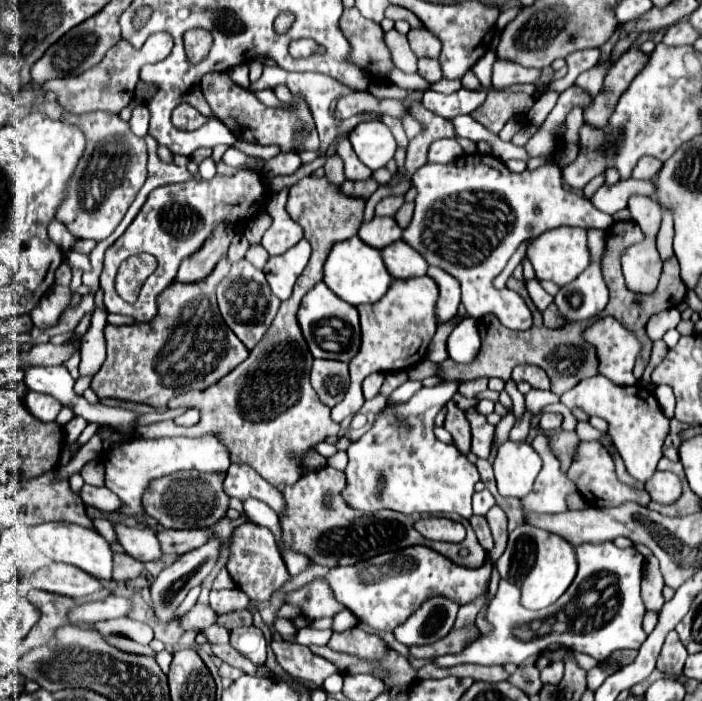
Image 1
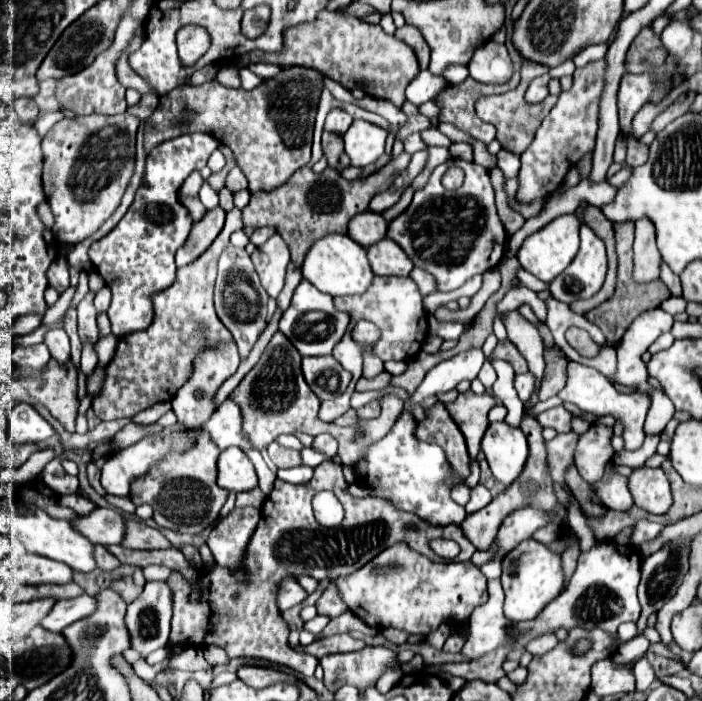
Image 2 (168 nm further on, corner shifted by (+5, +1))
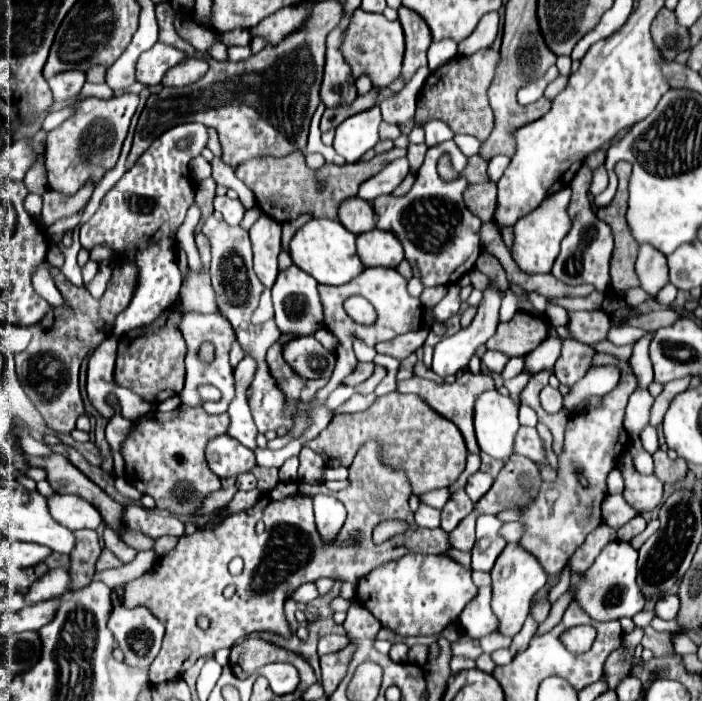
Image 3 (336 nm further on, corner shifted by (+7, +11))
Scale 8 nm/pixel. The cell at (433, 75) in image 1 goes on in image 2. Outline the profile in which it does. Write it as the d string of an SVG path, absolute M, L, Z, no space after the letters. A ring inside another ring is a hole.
M328 10L318 14L318 22L306 22L306 26L286 30L286 50L282 50L282 54L262 54L262 50L252 50L246 54L246 60L270 62L276 66L310 66L348 90L360 88L368 96L390 100L396 106L406 100L404 90L420 72L414 50L410 50L410 46L406 46L402 40L388 36L380 26L368 24L356 16L344 16Z

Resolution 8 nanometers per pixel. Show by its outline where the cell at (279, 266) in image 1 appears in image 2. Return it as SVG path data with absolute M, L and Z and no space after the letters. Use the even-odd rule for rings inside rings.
M278 234L270 236L262 246L256 246L256 250L252 252L252 262L262 286L272 298L278 298L284 286L286 266L290 262L290 250L286 242Z

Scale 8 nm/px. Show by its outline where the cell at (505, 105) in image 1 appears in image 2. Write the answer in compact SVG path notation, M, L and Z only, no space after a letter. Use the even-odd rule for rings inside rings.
M514 70L512 78L504 84L482 84L472 78L466 78L460 84L448 84L436 98L436 106L440 108L438 112L438 122L450 122L470 134L474 140L480 140L484 144L492 142L496 138L496 130L492 124L482 122L476 112L474 112L474 102L480 96L486 94L502 94L508 90L514 90L520 82L520 72Z

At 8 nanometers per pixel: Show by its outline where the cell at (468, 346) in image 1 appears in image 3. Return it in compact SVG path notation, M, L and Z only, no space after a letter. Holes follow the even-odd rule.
M452 284L448 288L448 294L432 308L432 320L434 322L448 322L454 314L458 314L460 310L460 298L458 298L458 284Z

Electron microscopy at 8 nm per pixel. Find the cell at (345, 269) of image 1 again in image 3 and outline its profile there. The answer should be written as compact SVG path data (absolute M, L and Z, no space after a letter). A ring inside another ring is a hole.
M312 218L310 222L306 222L290 242L290 256L298 268L308 272L320 284L346 284L360 276L360 272L364 270L356 252L356 236L338 220L328 218Z

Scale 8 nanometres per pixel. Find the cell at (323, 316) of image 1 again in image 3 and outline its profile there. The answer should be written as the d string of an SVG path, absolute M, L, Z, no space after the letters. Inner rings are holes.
M290 266L278 274L276 284L272 286L272 302L274 302L276 326L280 334L308 336L324 328L324 312L318 294L318 282L310 274L304 274L298 266Z

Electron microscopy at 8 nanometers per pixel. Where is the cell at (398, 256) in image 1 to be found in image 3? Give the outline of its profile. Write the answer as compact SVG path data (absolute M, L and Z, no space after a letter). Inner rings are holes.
M370 230L366 234L360 234L356 244L358 244L360 260L366 268L370 268L370 266L396 268L404 260L402 244L392 232Z

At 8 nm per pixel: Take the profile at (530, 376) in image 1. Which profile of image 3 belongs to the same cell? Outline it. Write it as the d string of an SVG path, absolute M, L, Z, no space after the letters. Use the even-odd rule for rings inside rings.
M516 312L506 324L498 324L496 334L486 342L488 350L498 350L508 358L530 354L546 338L546 322L528 316L526 312Z

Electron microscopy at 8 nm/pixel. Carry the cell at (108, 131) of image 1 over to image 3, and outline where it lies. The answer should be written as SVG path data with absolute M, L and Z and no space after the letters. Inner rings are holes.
M122 94L112 96L108 100L86 98L72 118L62 122L58 128L50 130L46 140L48 188L64 196L74 196L88 182L96 186L102 176L116 166L136 106L138 94Z

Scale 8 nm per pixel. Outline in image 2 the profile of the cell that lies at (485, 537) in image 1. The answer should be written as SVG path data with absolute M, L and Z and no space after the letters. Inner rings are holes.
M524 414L520 420L520 428L528 438L528 446L530 446L530 454L526 460L526 468L522 470L522 476L518 476L504 492L500 492L484 510L478 510L474 514L468 514L466 520L460 524L464 536L474 544L476 550L488 550L492 546L492 540L496 538L498 526L502 524L502 520L512 514L514 510L520 510L522 506L538 506L542 510L552 510L556 506L556 494L552 490L552 480L548 476L548 466L546 466L546 446L542 440L542 426L530 416Z

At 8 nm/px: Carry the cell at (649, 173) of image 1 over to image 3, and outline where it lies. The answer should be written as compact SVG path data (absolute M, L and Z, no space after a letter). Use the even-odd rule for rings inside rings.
M598 166L594 170L594 178L592 178L592 186L590 186L590 192L596 196L600 194L604 188L606 188L606 182L608 182L608 174L606 174L606 166Z

